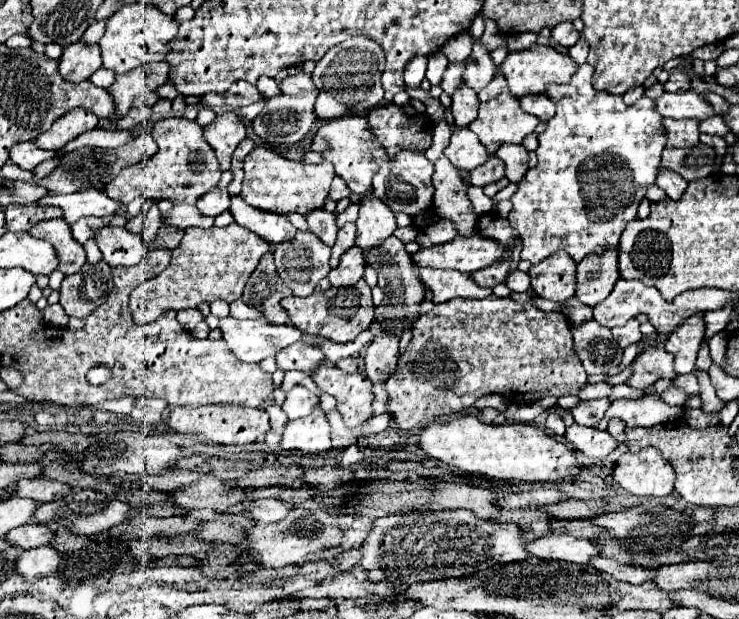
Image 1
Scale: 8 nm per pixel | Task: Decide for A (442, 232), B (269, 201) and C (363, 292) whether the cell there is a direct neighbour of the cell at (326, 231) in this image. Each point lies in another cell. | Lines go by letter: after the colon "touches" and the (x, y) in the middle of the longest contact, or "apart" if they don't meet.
A: apart
B: touches (314, 211)
C: apart

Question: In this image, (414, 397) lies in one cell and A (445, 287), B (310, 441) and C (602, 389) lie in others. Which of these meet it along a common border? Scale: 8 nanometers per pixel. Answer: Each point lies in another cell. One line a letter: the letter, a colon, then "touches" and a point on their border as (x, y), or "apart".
A: touches (464, 297)
B: apart
C: touches (580, 388)

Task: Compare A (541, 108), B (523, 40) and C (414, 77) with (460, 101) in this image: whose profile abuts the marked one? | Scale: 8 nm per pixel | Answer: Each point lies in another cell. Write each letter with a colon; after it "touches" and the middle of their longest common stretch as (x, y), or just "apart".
A: apart
B: apart
C: apart

